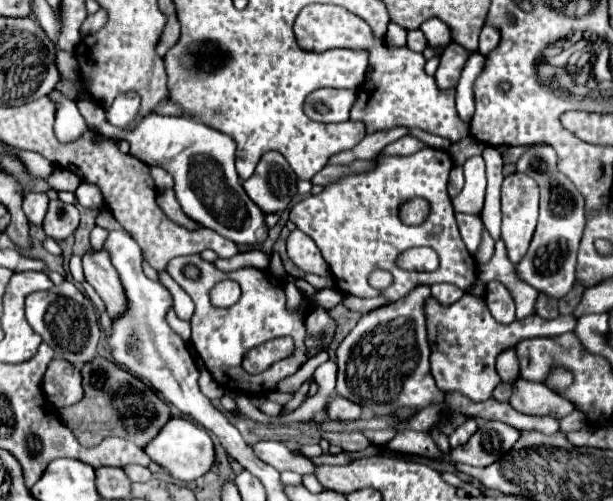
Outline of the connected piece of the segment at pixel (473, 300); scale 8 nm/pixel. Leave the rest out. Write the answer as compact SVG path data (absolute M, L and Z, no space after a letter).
M463 294L463 298L457 300L451 306L443 306L433 296L429 296L425 300L423 308L425 308L425 320L427 320L427 338L429 338L429 344L431 344L431 356L429 356L429 360L431 360L431 374L433 374L435 382L437 382L437 388L441 392L445 392L445 394L459 392L459 394L471 398L473 402L489 400L493 388L501 382L501 378L495 372L495 358L505 348L515 346L515 344L519 344L525 338L535 338L535 336L551 338L551 336L559 336L563 332L571 332L575 328L575 318L573 316L559 316L557 320L541 320L537 314L531 314L531 316L527 316L523 320L515 320L513 324L505 326L505 324L495 322L493 316L489 314L485 302L481 298L477 298L477 296L473 296L473 294Z

